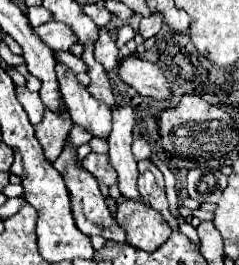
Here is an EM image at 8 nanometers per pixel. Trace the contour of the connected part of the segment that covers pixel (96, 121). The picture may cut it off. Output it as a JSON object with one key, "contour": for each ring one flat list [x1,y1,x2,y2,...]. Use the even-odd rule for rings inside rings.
{"contour":[[57,64,57,78,73,124,91,132,95,138,107,140,111,130,111,108,95,100,87,88,75,80,75,74,61,64]]}

